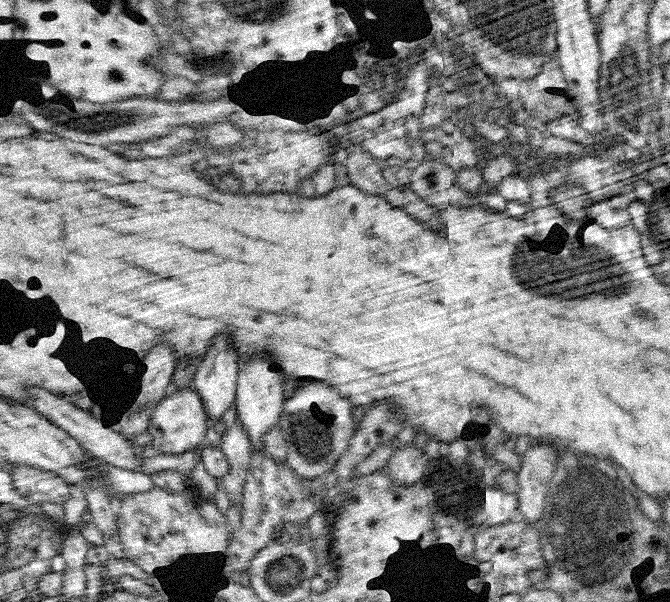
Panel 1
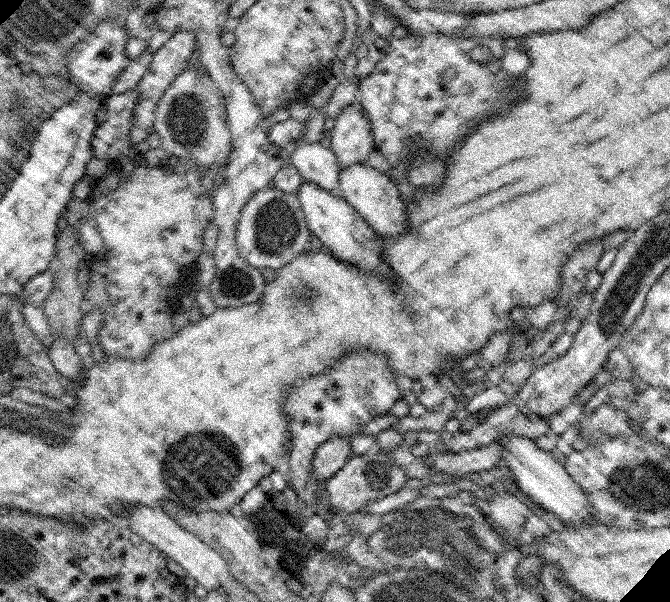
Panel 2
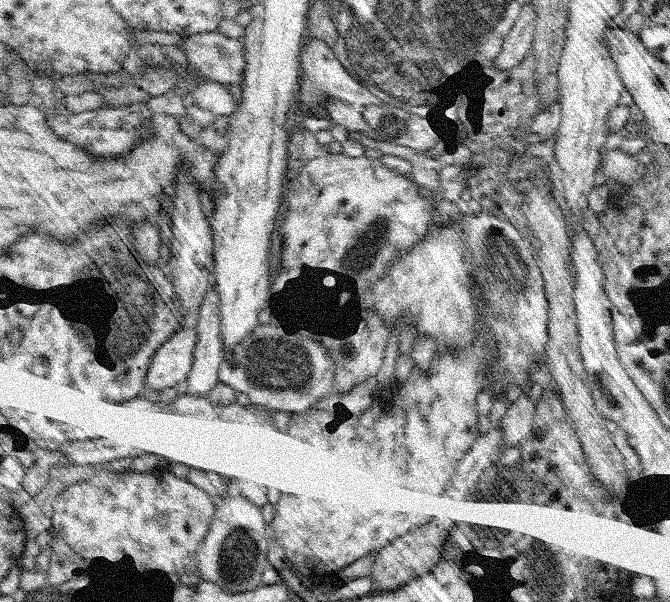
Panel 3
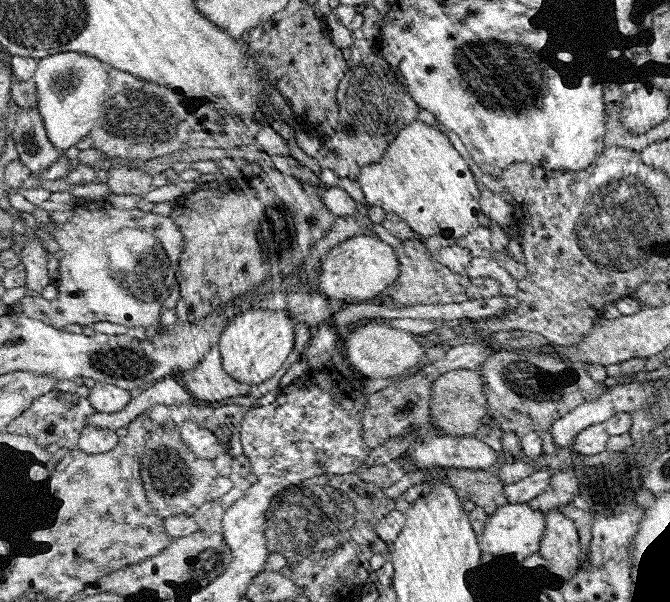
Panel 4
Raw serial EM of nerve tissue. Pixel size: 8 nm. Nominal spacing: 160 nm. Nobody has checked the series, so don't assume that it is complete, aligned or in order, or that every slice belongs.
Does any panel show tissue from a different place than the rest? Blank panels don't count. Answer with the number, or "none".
4

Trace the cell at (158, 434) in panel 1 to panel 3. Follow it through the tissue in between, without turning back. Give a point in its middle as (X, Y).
(174, 363)

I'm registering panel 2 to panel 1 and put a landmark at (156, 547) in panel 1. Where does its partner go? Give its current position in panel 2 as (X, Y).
(292, 8)

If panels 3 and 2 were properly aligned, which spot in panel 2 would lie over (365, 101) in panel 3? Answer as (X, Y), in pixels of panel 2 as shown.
(423, 486)

